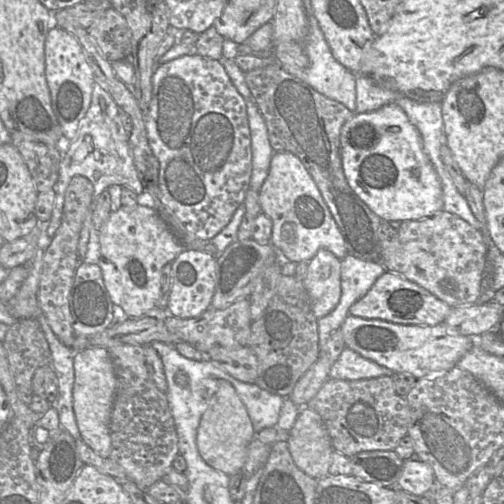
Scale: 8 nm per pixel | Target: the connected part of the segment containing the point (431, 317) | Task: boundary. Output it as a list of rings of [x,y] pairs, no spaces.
[[[386,271],[361,299],[349,309],[352,316],[380,319],[397,324],[433,326],[444,323],[452,307],[418,284],[403,276]]]

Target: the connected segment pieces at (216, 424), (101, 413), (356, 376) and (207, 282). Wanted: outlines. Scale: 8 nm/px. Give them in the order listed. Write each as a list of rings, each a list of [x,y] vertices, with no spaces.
[[[220,380],[197,430],[196,443],[201,457],[208,465],[229,476],[239,473],[245,464],[248,444],[255,436],[247,409],[235,388],[230,382]]]
[[[104,347],[75,350],[73,411],[82,440],[105,458],[111,452],[110,416],[116,390],[116,376],[109,351]]]
[[[345,348],[338,359],[332,364],[329,379],[359,380],[390,376],[394,372],[389,368],[381,366],[350,348]]]
[[[185,248],[171,262],[171,291],[167,313],[181,319],[195,318],[211,307],[217,281],[217,259],[215,255]]]

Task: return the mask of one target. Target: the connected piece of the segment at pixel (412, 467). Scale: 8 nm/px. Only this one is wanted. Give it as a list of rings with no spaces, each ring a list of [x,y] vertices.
[[[404,460],[397,487],[417,496],[427,495],[436,487],[434,472],[426,462]]]

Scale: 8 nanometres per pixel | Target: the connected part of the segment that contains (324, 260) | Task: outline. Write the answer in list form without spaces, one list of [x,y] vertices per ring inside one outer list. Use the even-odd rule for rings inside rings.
[[[319,249],[308,262],[303,283],[314,315],[318,319],[328,315],[341,297],[341,259],[327,249]]]

